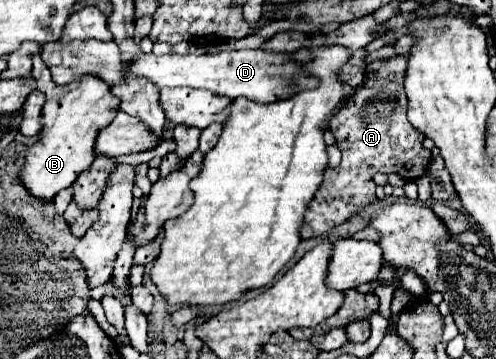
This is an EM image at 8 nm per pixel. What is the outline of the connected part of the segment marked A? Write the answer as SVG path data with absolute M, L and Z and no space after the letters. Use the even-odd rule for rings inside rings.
M392 57L384 61L372 61L366 67L368 83L358 87L346 101L346 105L330 119L330 131L336 137L336 145L342 151L342 163L336 169L324 171L324 181L316 191L304 215L304 225L300 229L302 239L322 235L334 225L350 219L358 207L376 201L374 195L374 173L398 173L406 181L416 181L422 177L430 165L430 151L422 147L426 139L406 117L406 93L404 93L404 73L408 67L408 57Z

